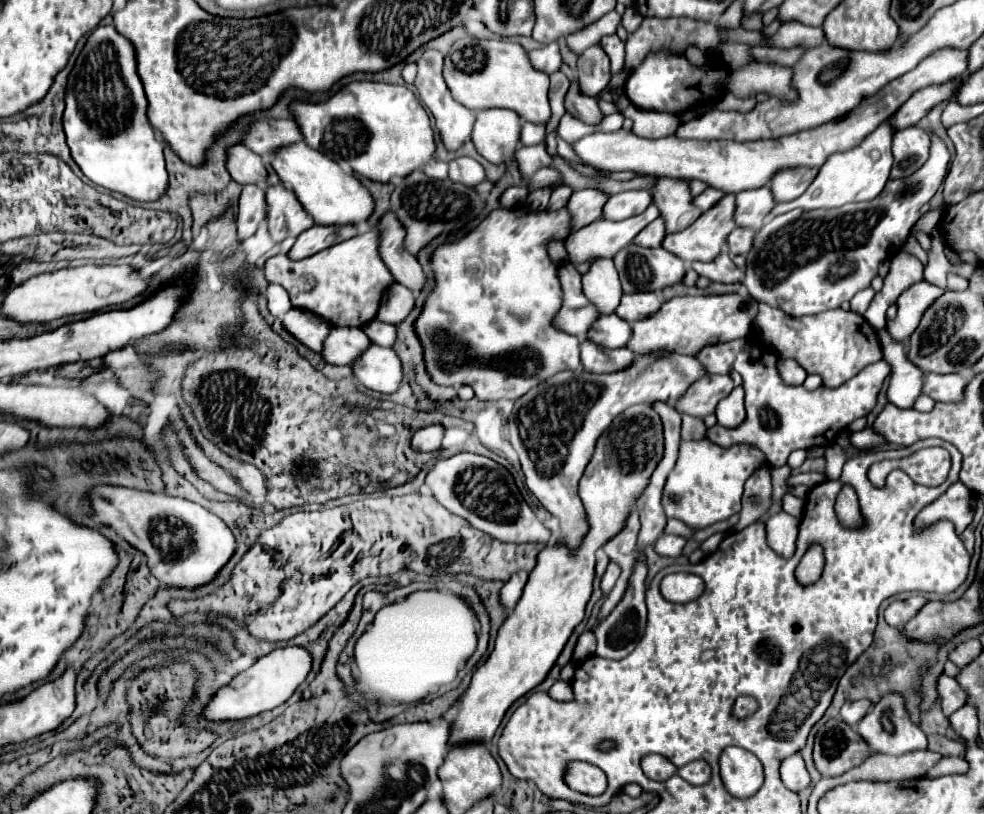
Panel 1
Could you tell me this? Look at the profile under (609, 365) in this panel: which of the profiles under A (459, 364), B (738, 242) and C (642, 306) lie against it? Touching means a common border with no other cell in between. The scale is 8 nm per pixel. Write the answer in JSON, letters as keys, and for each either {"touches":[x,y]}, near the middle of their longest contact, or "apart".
{"A":{"touches":[579,354]},"B":"apart","C":"apart"}

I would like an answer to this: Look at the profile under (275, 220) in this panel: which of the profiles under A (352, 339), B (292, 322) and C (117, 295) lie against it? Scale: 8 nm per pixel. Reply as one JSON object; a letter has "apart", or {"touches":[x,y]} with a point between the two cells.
{"A":"apart","B":"apart","C":"apart"}

